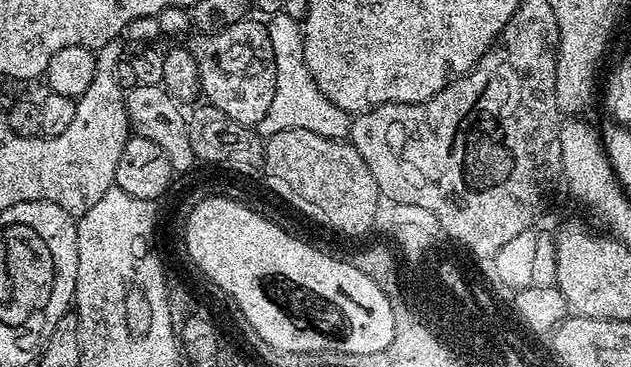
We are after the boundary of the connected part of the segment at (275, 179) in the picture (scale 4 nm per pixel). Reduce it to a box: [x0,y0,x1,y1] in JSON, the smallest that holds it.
[262,129,382,237]

